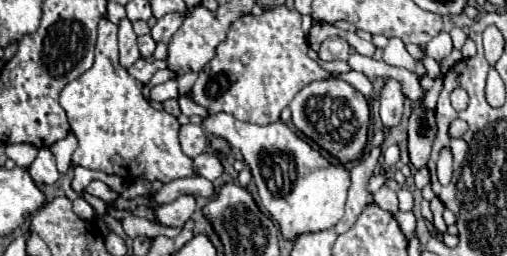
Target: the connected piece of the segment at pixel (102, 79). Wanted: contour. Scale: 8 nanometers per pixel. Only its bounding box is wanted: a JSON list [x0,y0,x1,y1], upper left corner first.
[59,17,195,183]

